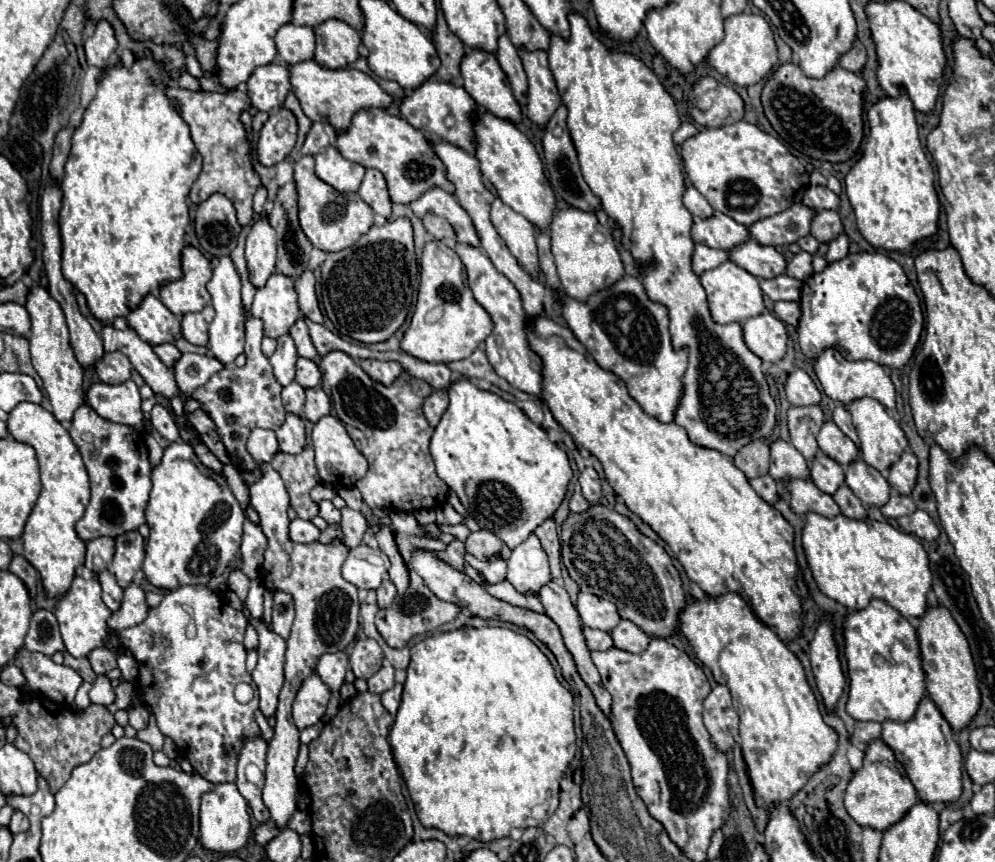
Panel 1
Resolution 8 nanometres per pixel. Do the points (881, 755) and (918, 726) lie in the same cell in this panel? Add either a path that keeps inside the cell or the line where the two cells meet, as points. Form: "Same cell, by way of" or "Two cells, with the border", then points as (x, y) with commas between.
Two cells, with the border (881, 739), (894, 752), (896, 760), (905, 765), (906, 776), (914, 785), (919, 801)

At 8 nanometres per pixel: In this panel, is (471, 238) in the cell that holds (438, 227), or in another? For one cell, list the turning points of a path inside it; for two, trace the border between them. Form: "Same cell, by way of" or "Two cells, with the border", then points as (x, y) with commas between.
Two cells, with the border (421, 219), (428, 214), (435, 214), (440, 216), (440, 218), (445, 218), (456, 231), (455, 240)

